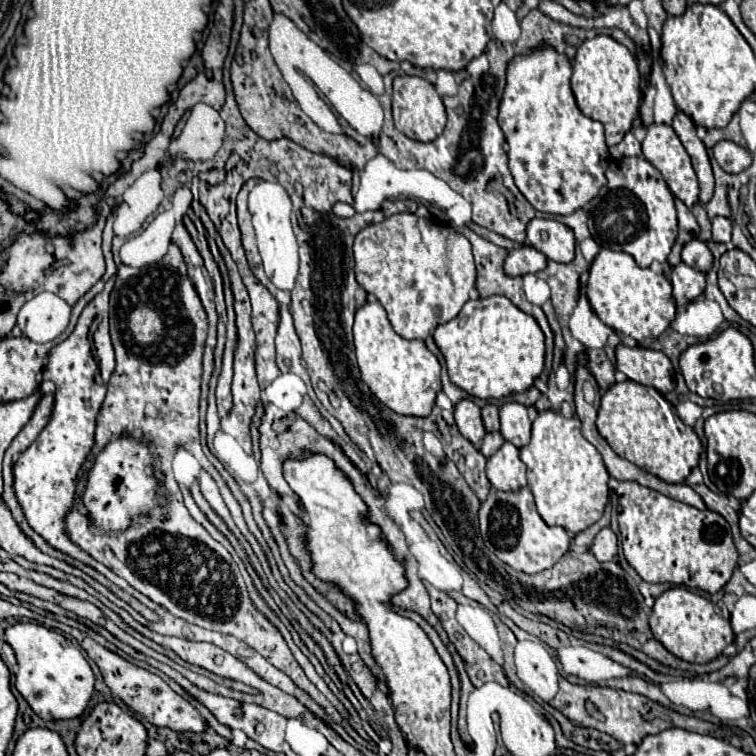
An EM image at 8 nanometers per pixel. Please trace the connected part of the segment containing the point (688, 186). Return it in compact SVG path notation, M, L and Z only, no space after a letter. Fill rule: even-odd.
M652 123L650 127L646 127L646 137L642 141L642 153L644 153L644 159L650 161L662 173L662 177L664 177L666 185L670 187L670 191L674 193L674 197L680 199L688 209L694 207L694 203L698 201L698 195L700 195L698 179L696 179L696 173L692 169L690 155L682 147L676 131L670 125L656 125L656 123Z

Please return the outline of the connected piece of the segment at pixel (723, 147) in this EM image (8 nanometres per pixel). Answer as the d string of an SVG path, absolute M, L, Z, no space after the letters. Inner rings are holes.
M720 141L712 151L714 159L726 173L740 173L752 163L752 153L746 147L740 147L732 141Z

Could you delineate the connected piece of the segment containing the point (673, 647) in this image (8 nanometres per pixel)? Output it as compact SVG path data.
M684 587L664 591L652 607L650 615L652 633L672 655L690 663L708 663L716 659L726 645L734 641L730 621L724 619L719 606L702 595L690 593Z

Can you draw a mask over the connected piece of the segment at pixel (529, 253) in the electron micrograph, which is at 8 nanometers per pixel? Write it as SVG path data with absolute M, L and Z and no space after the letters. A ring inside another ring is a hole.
M524 245L520 249L512 249L504 261L504 273L508 277L522 277L526 273L538 273L544 269L546 255L536 251L530 245Z

